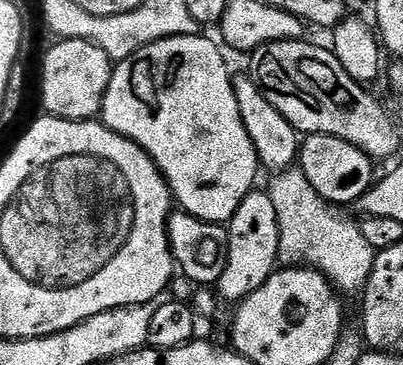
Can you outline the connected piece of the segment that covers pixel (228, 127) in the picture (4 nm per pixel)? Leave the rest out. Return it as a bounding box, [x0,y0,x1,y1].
[99,33,259,224]

